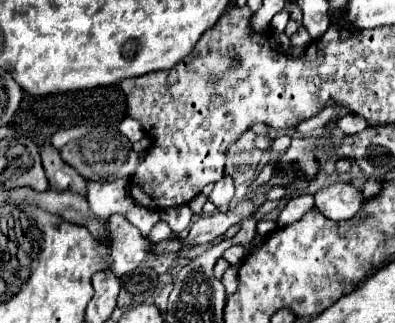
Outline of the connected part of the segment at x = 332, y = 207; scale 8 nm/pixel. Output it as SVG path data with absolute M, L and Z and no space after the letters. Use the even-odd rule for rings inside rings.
M334 183L320 189L316 195L316 209L334 221L348 221L360 205L366 201L362 191L356 189L352 183Z

